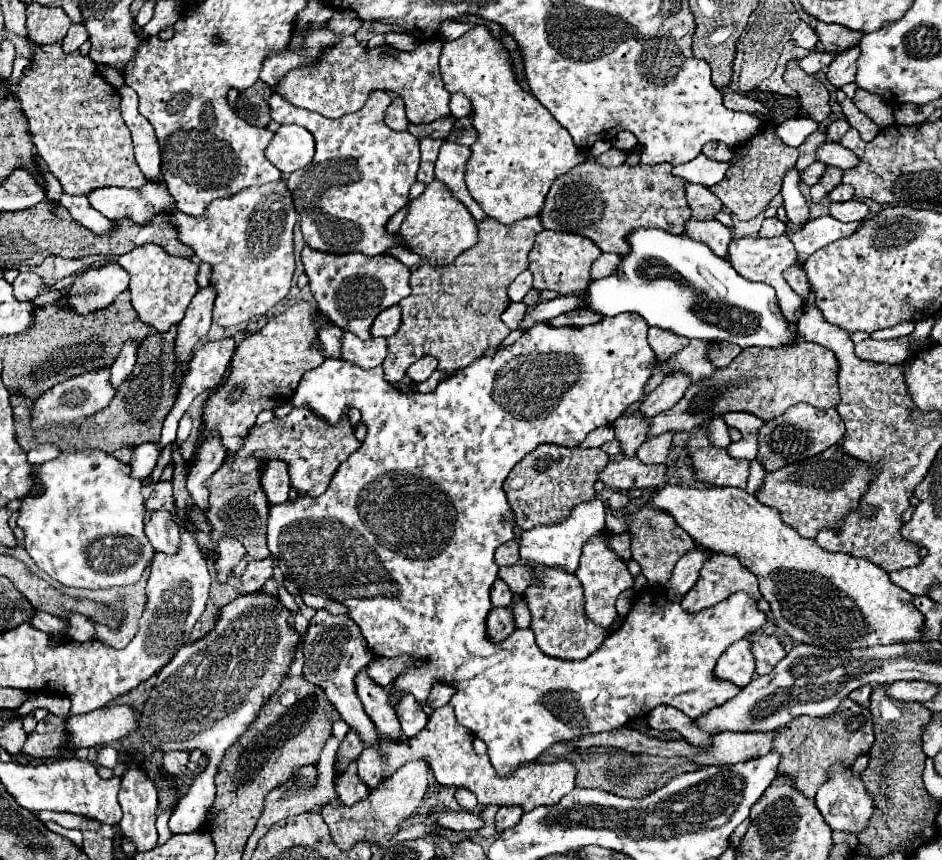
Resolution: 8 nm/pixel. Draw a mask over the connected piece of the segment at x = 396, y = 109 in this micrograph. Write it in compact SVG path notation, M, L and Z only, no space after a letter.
M398 96L390 102L388 110L386 110L386 124L388 128L392 130L406 130L408 128L408 118L406 118L406 112L404 112L404 100Z

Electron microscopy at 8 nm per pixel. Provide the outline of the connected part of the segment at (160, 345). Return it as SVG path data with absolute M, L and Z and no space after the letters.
M172 326L168 332L154 332L146 336L138 348L138 358L134 364L132 374L126 378L126 384L116 392L112 402L98 412L92 418L82 420L82 424L74 424L70 428L50 428L42 432L34 432L30 428L30 398L22 394L12 394L10 404L14 410L14 430L16 440L24 452L40 446L40 444L56 444L64 452L74 450L86 450L86 448L102 448L106 452L116 452L124 448L126 444L142 444L158 440L162 422L166 414L170 412L174 398L176 398L176 386L172 380L172 374L176 372L178 358L174 354L174 340L176 340L178 326Z

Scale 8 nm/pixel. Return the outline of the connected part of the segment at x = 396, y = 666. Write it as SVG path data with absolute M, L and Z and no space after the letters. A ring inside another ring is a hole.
M396 656L396 658L374 658L368 666L368 676L378 684L384 686L390 684L390 680L394 680L394 676L398 676L398 672L402 672L402 668L406 668L406 664L410 664L410 656Z

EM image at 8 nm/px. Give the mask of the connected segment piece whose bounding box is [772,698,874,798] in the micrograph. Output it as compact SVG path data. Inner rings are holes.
M846 698L838 706L838 712L830 716L794 718L786 728L776 732L776 738L772 742L772 752L780 754L778 776L790 778L792 786L798 792L802 792L806 798L814 798L816 790L828 782L828 770L834 764L850 768L858 756L870 752L872 742L874 742L874 732L872 732L870 712L852 702L850 698Z

